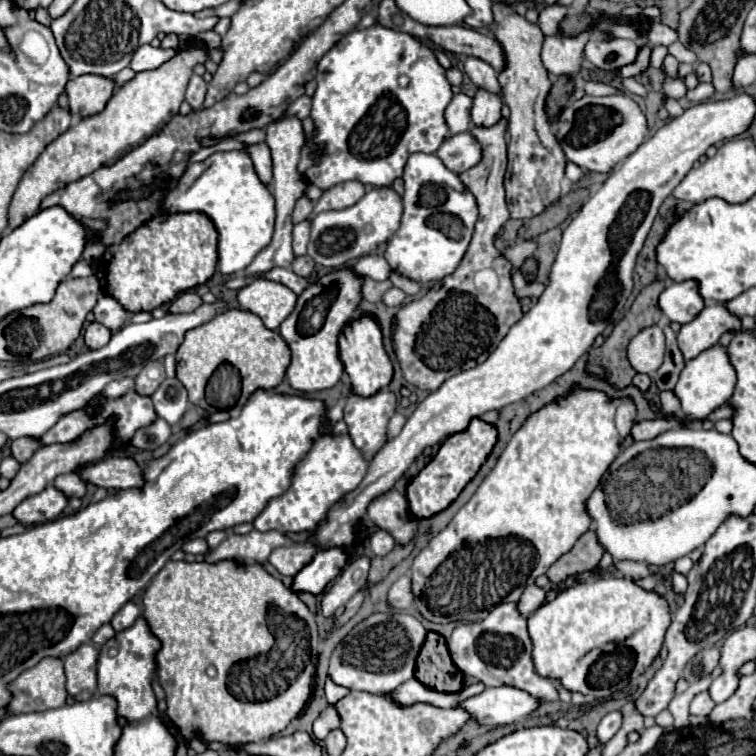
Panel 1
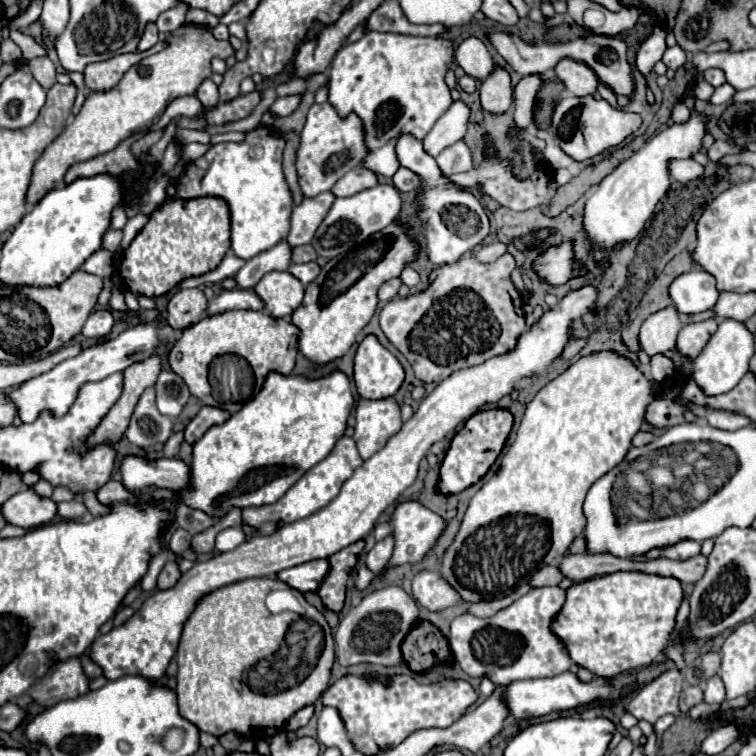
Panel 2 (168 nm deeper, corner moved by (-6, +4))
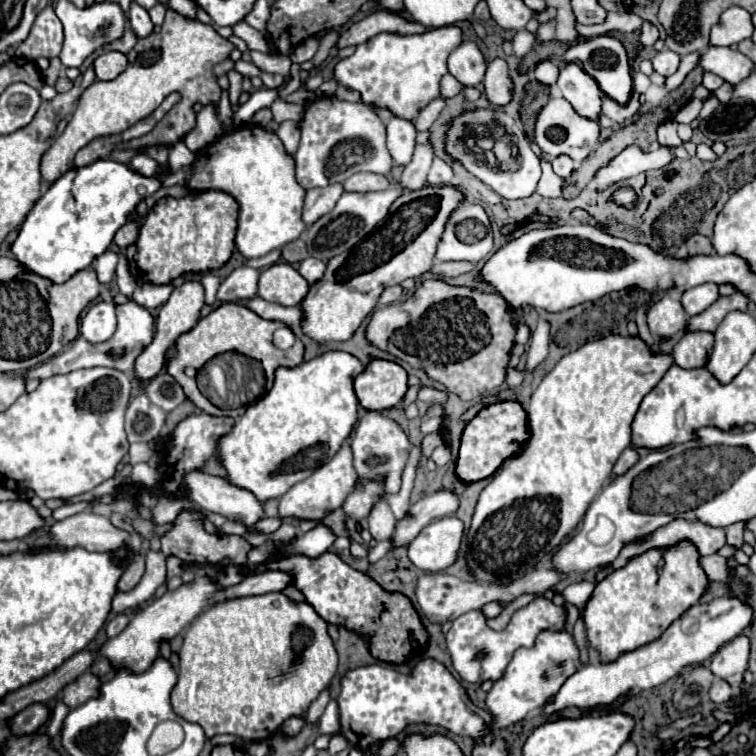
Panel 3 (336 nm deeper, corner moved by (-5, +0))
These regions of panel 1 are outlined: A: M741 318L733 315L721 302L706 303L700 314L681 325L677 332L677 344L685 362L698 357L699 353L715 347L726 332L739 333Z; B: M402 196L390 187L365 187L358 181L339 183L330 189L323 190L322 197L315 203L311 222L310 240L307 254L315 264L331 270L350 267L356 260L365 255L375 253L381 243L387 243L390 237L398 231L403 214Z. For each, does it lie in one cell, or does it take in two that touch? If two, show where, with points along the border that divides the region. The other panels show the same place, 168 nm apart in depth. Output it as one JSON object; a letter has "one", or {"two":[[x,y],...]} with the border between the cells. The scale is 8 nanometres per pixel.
{"A":"one","B":{"two":[[368,187],[354,204],[345,208],[323,210],[313,215]]}}

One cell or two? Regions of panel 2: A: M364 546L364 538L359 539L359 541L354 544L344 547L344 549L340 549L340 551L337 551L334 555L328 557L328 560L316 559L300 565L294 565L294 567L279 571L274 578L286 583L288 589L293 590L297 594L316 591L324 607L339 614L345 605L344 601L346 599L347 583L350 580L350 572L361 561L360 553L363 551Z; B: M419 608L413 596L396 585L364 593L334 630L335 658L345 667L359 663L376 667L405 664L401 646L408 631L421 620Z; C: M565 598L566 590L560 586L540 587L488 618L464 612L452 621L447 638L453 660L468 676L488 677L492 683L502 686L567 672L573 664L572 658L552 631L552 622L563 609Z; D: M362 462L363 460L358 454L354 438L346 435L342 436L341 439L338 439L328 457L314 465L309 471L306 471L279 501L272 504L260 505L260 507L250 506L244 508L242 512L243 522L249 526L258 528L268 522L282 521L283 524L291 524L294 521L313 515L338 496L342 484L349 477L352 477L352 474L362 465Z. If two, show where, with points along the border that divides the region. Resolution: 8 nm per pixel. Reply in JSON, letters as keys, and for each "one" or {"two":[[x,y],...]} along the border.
{"A":{"two":[[327,560],[328,569],[326,575],[319,583],[316,591]]},"B":"one","C":"one","D":"one"}

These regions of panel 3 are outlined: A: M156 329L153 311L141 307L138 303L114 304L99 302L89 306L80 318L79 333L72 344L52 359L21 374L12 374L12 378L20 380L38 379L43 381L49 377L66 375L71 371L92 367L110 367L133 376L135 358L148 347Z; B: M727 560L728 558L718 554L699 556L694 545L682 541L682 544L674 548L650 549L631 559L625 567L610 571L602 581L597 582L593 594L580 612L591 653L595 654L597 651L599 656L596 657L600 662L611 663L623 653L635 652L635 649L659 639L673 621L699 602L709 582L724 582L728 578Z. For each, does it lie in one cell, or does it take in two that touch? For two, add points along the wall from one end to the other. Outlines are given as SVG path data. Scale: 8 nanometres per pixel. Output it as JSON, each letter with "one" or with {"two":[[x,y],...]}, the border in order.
{"A":{"two":[[116,304],[116,325],[112,335],[107,340],[92,343],[80,336]]},"B":{"two":[[700,556],[698,564],[708,582]]}}

